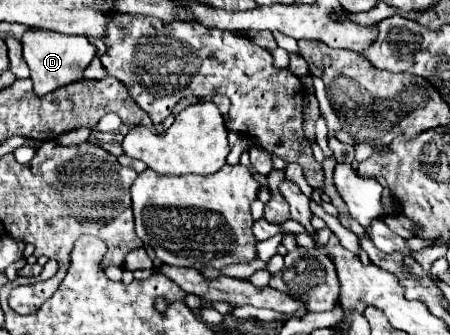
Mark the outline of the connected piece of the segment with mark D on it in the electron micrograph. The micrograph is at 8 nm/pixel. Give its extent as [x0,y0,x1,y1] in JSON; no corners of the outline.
[21,29,95,97]

